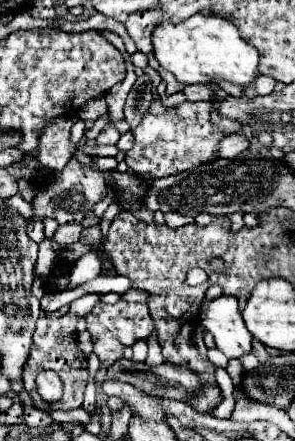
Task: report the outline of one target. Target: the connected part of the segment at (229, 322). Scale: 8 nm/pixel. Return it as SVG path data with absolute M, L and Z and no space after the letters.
M219 296L205 300L197 318L197 326L211 332L215 346L227 358L241 358L251 352L253 336L245 328L241 306L235 296Z

